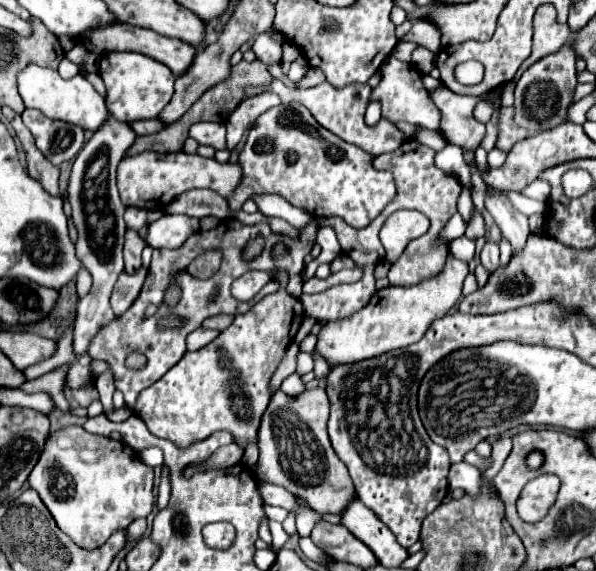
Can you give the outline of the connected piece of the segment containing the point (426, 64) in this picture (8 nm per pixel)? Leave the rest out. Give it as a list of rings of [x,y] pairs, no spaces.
[[[418,46],[418,48],[412,52],[412,64],[414,64],[414,68],[418,68],[420,72],[428,74],[428,72],[432,72],[432,70],[436,68],[436,54],[430,52],[428,48]]]

